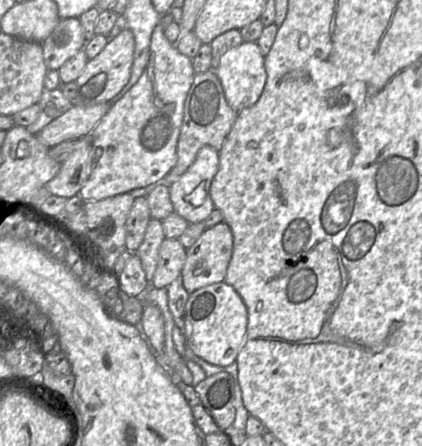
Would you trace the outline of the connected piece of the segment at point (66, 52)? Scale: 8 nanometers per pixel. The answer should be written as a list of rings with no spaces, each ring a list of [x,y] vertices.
[[[78,18],[60,19],[51,34],[41,43],[48,69],[58,70],[86,44]]]

